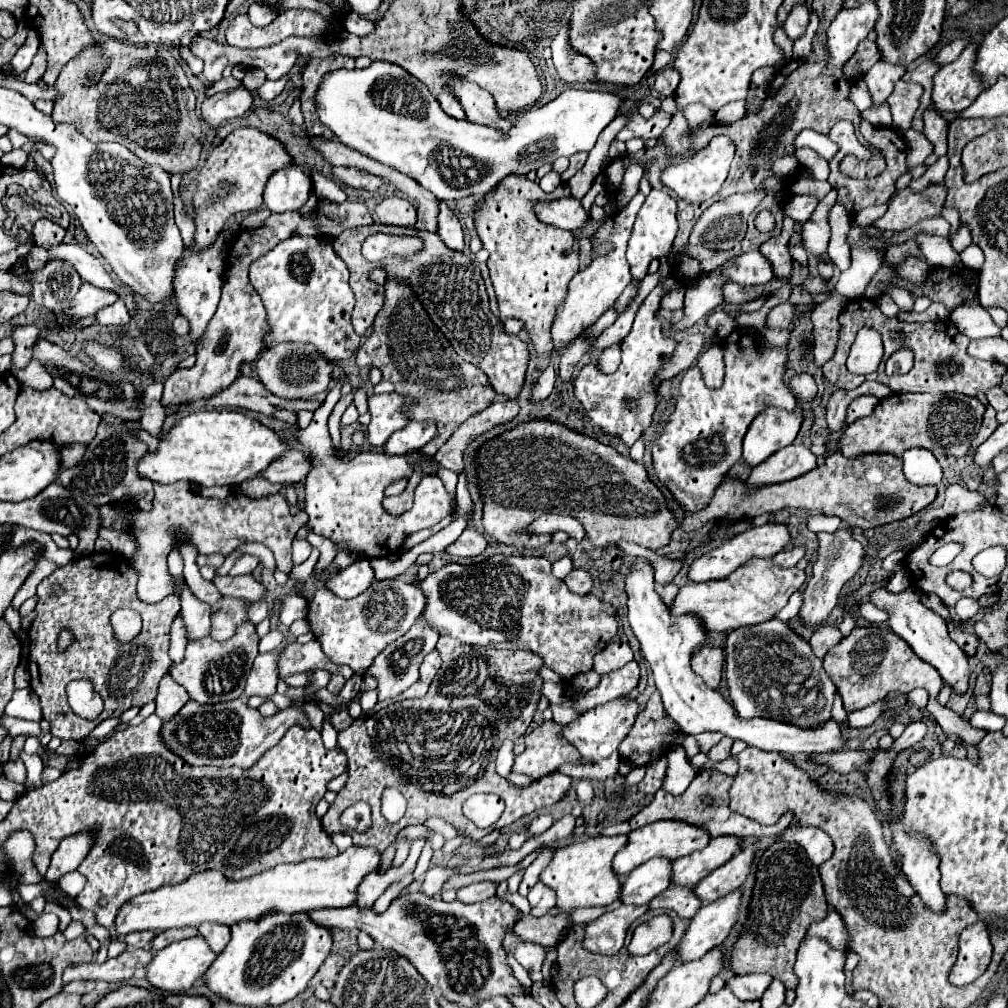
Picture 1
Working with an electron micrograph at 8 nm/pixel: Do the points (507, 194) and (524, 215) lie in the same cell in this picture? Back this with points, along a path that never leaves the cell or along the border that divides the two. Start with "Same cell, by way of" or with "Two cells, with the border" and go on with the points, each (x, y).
Same cell, by way of (510, 209)

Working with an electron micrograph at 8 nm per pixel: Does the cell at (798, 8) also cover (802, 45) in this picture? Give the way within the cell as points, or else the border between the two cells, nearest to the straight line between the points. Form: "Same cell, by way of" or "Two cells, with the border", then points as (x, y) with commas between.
Two cells, with the border (794, 42), (807, 30), (807, 27), (810, 23), (810, 10)

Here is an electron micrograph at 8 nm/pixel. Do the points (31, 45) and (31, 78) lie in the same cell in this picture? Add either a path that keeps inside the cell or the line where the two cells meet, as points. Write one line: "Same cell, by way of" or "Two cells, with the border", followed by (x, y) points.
Two cells, with the border (23, 77), (23, 75), (32, 65), (34, 56), (37, 54), (37, 51), (41, 47)

